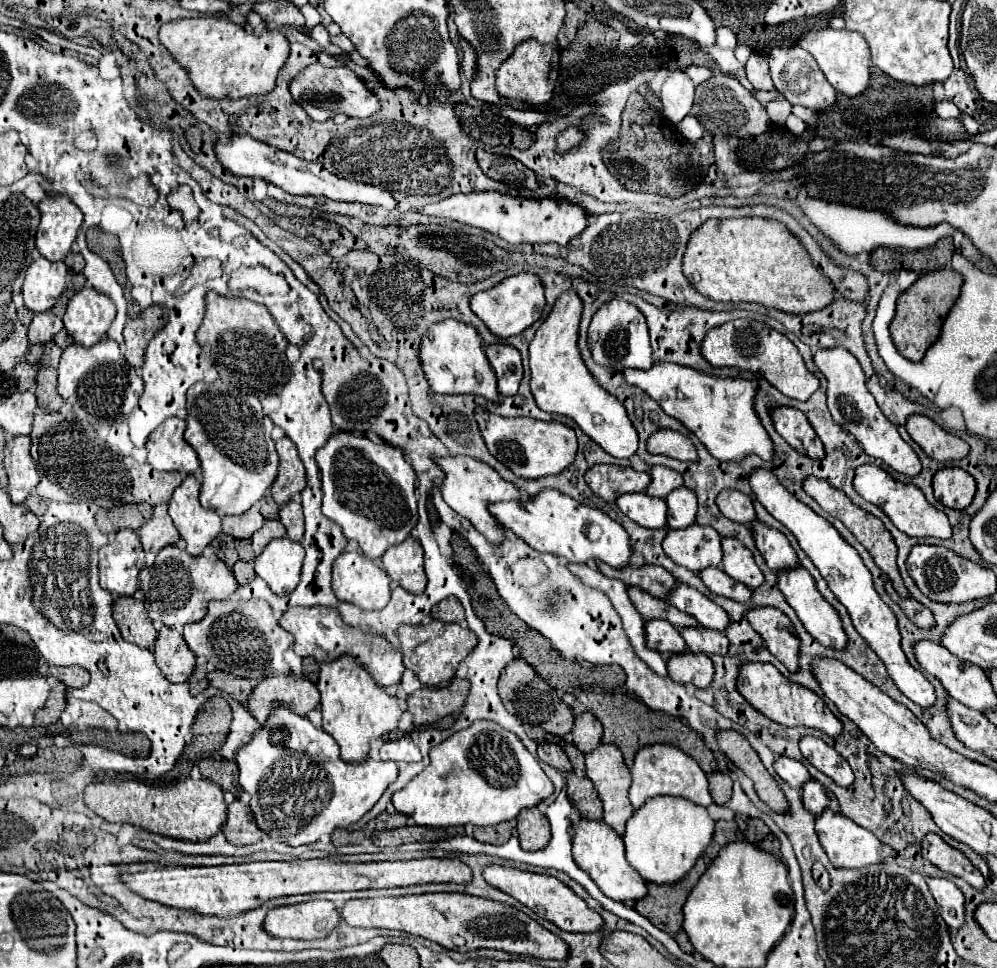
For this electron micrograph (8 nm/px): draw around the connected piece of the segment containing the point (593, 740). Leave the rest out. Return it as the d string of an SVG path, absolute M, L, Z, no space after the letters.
M580 713L572 727L572 741L582 751L594 751L602 739L602 725L592 713Z

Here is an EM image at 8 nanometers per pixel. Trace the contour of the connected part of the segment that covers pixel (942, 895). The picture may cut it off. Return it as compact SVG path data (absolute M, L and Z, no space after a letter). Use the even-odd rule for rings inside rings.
M928 877L928 887L930 887L930 893L936 899L936 905L940 909L942 919L946 921L946 925L952 931L960 929L966 923L962 891L952 881L938 879L938 877Z

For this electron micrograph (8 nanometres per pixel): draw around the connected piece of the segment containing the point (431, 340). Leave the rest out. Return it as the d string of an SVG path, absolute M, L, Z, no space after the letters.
M444 321L436 323L428 329L420 345L420 361L434 393L442 395L480 395L492 403L500 401L500 393L496 387L496 375L486 359L482 337L472 325L464 325L460 321Z

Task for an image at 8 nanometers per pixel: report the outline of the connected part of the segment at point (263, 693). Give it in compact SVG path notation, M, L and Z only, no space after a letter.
M274 675L264 677L248 697L248 713L258 719L260 725L266 723L268 711L272 707L284 705L292 711L306 715L310 709L318 707L320 693L318 687L302 675Z

